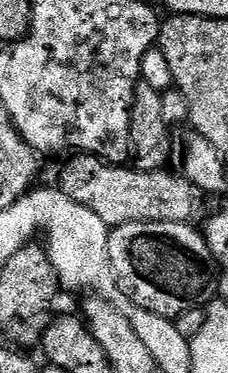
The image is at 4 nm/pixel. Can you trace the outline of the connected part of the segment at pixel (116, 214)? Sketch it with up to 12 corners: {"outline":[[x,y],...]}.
{"outline":[[76,154],[58,187],[110,229],[186,224],[205,193],[179,171]]}

